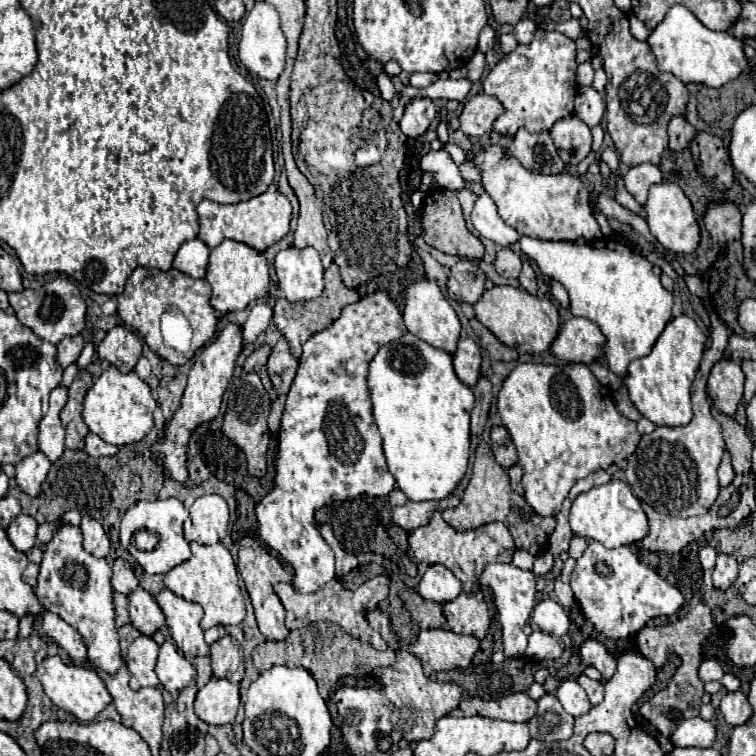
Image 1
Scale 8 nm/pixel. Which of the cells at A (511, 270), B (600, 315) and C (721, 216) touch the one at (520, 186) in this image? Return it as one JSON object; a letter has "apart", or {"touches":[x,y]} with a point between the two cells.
{"A":"apart","B":{"touches":[548,240]},"C":"apart"}

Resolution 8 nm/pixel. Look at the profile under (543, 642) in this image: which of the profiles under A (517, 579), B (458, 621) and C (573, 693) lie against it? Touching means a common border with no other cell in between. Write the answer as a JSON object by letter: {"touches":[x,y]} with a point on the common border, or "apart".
{"A":{"touches":[527,644]},"B":"apart","C":"apart"}

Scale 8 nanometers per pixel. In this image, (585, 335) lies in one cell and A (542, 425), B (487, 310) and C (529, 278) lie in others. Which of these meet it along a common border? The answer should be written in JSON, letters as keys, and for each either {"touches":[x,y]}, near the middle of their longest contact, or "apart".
{"A":{"touches":[579,362]},"B":{"touches":[555,335]},"C":"apart"}

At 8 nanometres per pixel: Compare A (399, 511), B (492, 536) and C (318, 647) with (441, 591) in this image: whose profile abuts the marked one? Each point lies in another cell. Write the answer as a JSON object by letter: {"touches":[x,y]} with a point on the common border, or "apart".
{"A":"apart","B":{"touches":[451,572]},"C":"apart"}

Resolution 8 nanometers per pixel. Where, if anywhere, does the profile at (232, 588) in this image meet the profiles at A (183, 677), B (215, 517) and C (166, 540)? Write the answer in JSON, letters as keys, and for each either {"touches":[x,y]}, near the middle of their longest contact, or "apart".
{"A":"apart","B":{"touches":[204,544]},"C":{"touches":[183,561]}}

